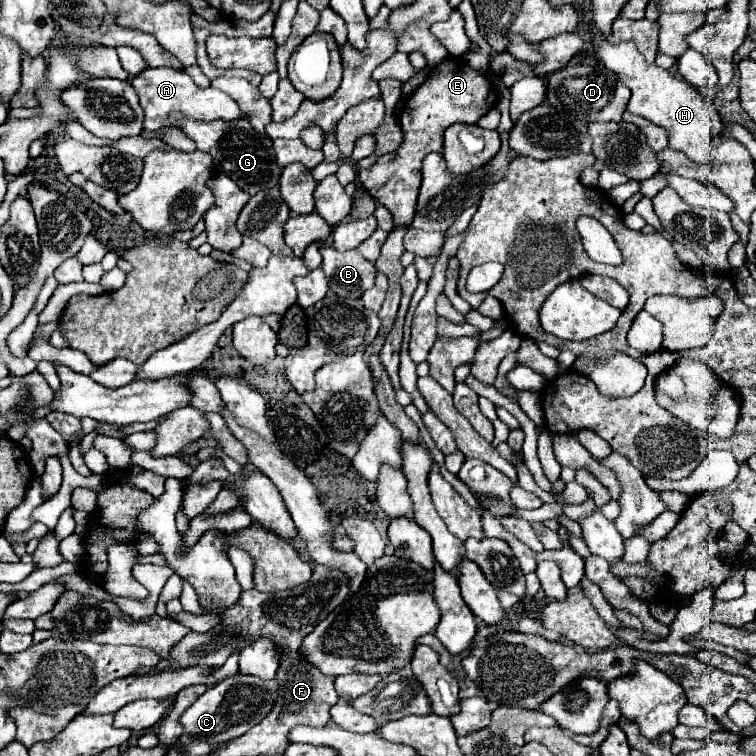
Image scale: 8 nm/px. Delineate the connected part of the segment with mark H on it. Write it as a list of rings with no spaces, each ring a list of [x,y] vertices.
[[[592,29],[592,37],[596,43],[598,61],[606,69],[614,71],[618,75],[618,79],[632,91],[628,111],[666,129],[670,149],[686,153],[686,157],[692,159],[694,163],[710,161],[710,141],[718,135],[722,135],[722,129],[724,129],[718,109],[714,105],[706,103],[704,97],[700,97],[700,93],[694,87],[690,87],[686,81],[670,75],[668,71],[664,71],[656,65],[648,65],[632,41],[612,45],[596,29]]]

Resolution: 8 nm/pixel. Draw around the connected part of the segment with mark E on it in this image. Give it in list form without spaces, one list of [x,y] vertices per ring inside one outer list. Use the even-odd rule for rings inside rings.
[[[444,59],[424,81],[424,85],[420,85],[404,103],[402,107],[402,115],[400,115],[400,127],[404,131],[404,143],[398,151],[388,153],[384,157],[380,157],[376,161],[374,167],[370,169],[362,169],[360,171],[360,181],[364,185],[364,189],[374,195],[374,199],[378,203],[382,203],[394,217],[394,225],[410,225],[414,219],[414,211],[416,211],[416,199],[418,199],[418,191],[420,191],[420,181],[422,181],[422,161],[428,153],[432,151],[440,151],[442,149],[442,139],[444,139],[444,131],[454,125],[454,123],[476,123],[484,113],[488,113],[494,105],[498,103],[498,93],[492,87],[492,83],[476,69],[472,69],[466,59]]]

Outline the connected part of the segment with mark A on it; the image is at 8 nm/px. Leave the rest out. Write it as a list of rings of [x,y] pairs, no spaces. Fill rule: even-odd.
[[[156,67],[156,69],[146,69],[138,77],[132,79],[132,87],[136,89],[140,97],[140,105],[144,109],[144,129],[146,131],[156,131],[162,127],[174,127],[174,121],[170,121],[170,113],[178,111],[186,119],[194,121],[214,121],[214,119],[224,119],[224,121],[234,121],[242,117],[240,107],[236,105],[230,95],[208,87],[208,89],[198,89],[192,81],[190,75],[178,69],[170,67]]]

